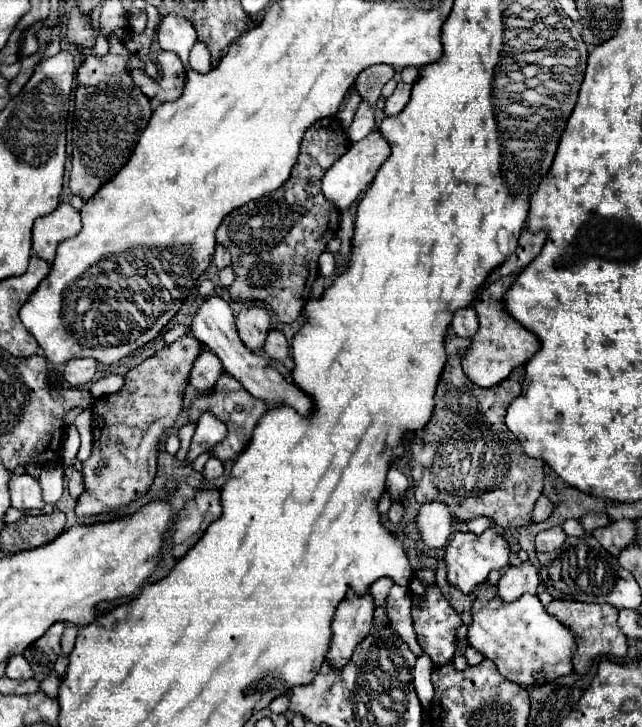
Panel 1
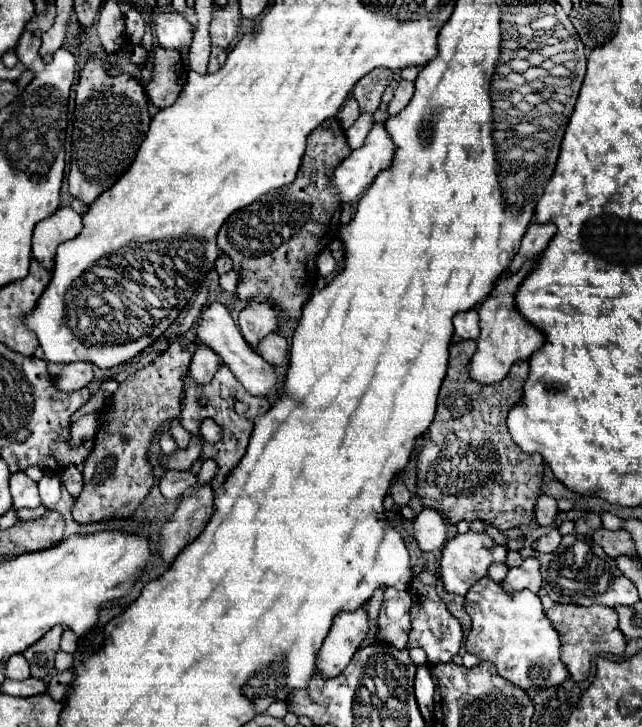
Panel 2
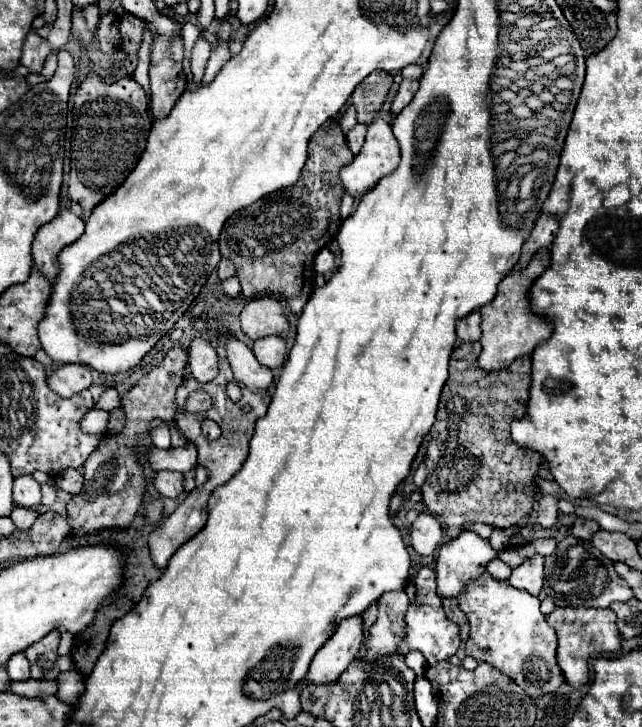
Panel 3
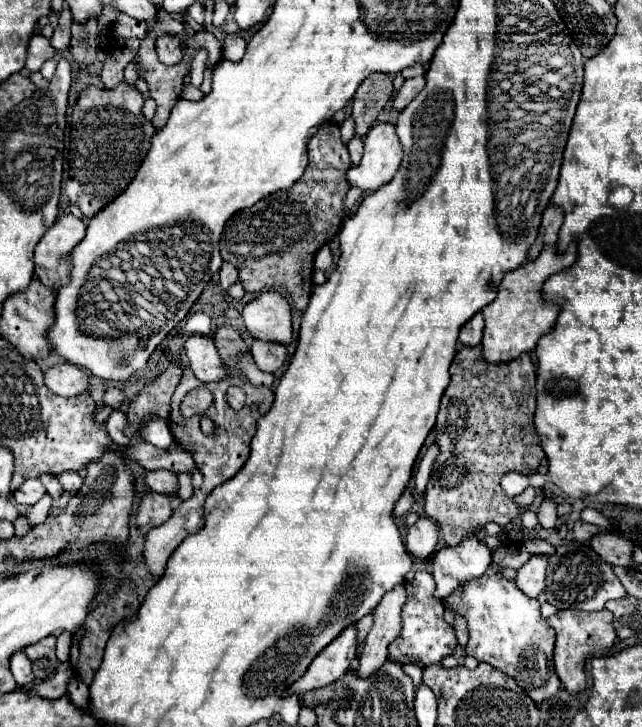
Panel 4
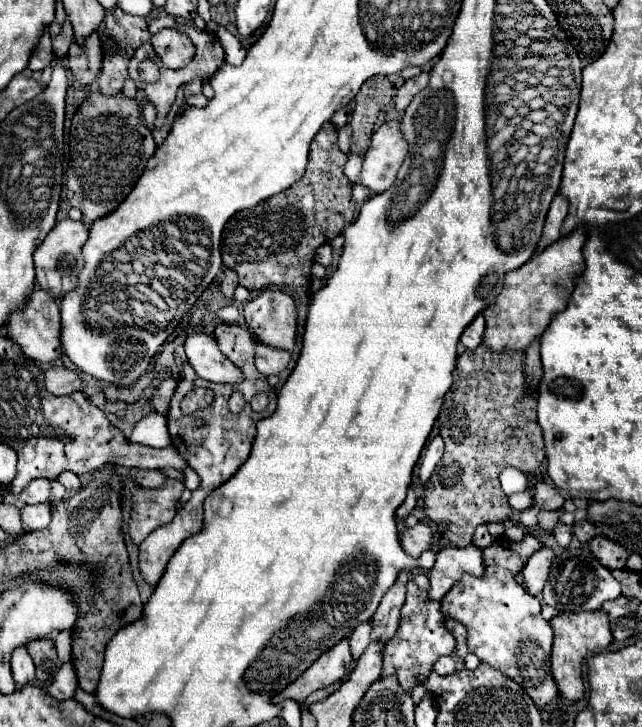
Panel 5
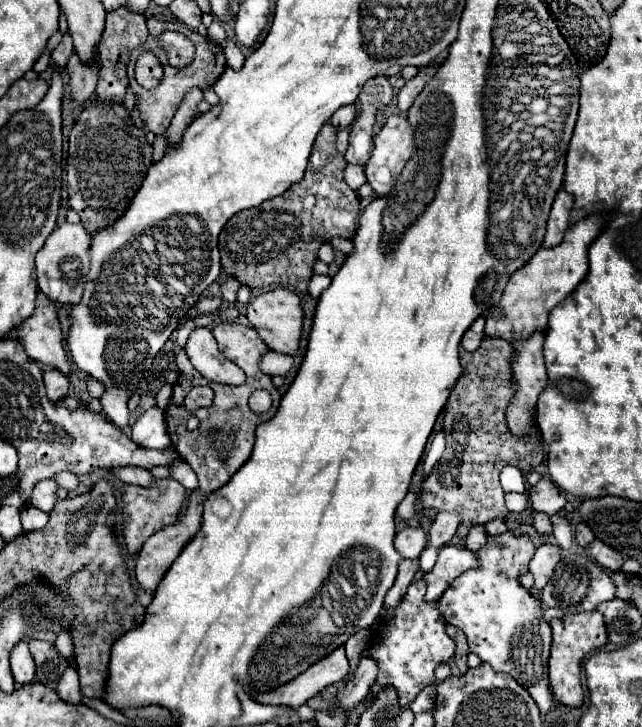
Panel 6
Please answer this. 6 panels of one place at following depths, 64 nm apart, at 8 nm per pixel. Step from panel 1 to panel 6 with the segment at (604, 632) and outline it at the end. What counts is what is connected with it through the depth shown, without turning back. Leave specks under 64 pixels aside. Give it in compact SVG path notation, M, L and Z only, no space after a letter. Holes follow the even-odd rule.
M598 610L580 612L580 614L566 614L558 620L552 620L550 626L552 626L552 652L550 652L550 662L548 662L548 674L550 674L552 694L558 702L562 702L566 706L580 706L582 698L584 698L582 682L580 682L582 660L588 654L606 646L606 642L608 642L604 616Z

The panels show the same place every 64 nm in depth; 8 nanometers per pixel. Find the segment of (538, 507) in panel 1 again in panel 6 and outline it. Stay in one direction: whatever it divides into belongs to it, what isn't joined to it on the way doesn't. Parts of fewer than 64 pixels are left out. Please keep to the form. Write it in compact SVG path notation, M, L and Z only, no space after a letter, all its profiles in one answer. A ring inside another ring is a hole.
M532 512L532 520L534 520L534 528L536 528L540 534L550 534L550 532L552 532L552 522L550 522L550 516L548 516L548 514Z

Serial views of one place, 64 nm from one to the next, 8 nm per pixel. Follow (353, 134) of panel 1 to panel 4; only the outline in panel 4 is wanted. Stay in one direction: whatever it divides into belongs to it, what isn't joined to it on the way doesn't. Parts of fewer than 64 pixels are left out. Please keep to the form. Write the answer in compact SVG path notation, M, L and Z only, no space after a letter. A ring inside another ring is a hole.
M354 134L352 140L348 142L348 150L350 150L350 158L352 158L352 164L358 164L360 162L360 156L362 156L362 136Z

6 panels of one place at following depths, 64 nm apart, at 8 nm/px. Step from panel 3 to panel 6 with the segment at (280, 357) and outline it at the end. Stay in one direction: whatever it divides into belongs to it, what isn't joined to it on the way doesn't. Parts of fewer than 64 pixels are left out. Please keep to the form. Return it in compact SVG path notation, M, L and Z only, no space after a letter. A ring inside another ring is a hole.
M268 350L264 358L260 358L260 370L268 376L284 376L294 364L294 358L288 356L288 354L278 354L274 350Z

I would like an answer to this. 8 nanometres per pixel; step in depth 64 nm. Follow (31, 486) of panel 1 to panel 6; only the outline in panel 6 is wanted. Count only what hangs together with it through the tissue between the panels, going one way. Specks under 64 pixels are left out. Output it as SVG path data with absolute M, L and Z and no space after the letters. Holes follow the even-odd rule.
M42 480L40 484L34 486L30 498L28 498L28 504L44 510L44 512L50 512L56 504L56 484L54 480Z

